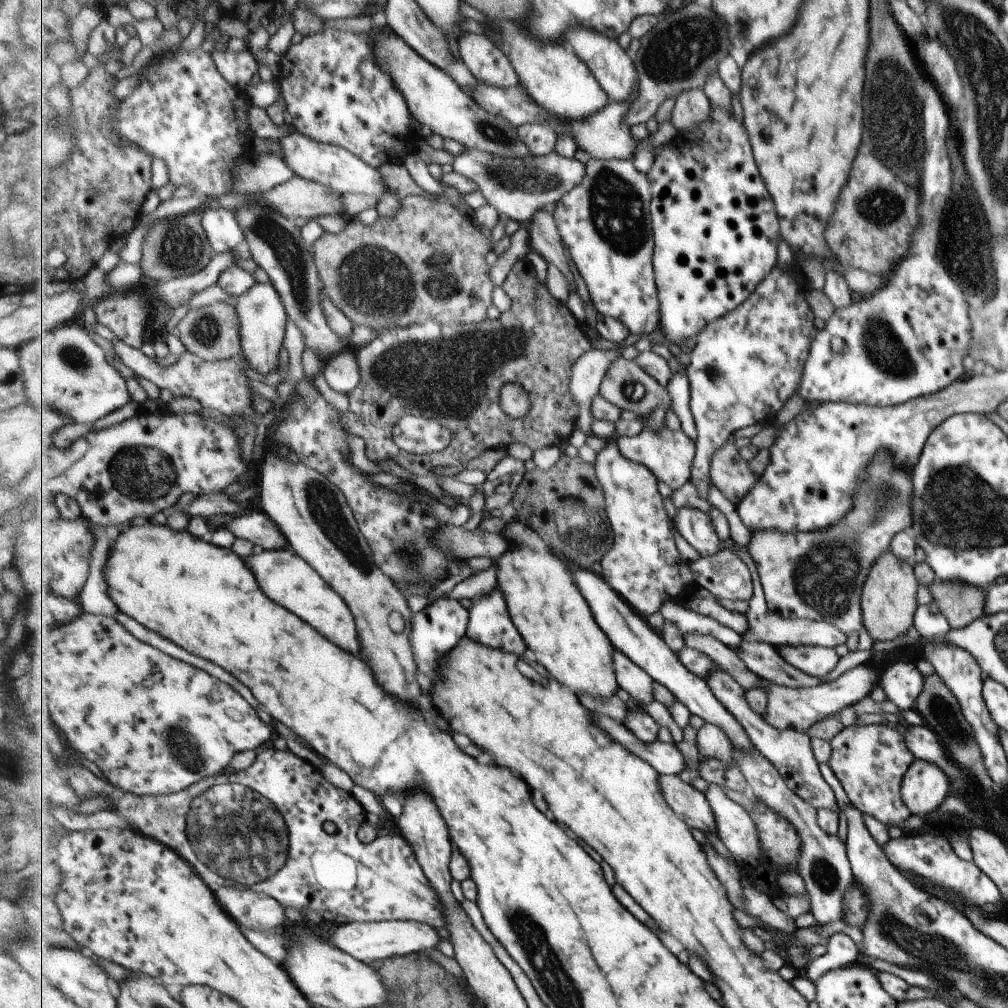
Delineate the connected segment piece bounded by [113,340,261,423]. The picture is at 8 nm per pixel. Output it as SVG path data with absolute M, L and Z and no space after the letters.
M121 340L113 343L113 347L121 361L134 372L137 378L149 381L163 390L171 391L174 398L196 399L207 410L218 410L230 418L233 416L252 416L255 423L261 417L253 406L254 394L249 386L249 378L245 374L247 369L251 369L251 366L243 355L235 359L209 363L187 352L173 365L165 367L160 366L149 356L145 356L141 350L129 347Z

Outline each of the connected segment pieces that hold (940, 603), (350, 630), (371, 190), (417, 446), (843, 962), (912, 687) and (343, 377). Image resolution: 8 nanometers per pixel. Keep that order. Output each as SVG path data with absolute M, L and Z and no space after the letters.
M934 579L927 588L950 629L964 627L982 615L982 588L975 588L971 584L956 586L943 580L935 582Z
M291 546L283 550L268 551L264 549L259 554L249 556L246 563L251 572L255 573L255 578L259 580L259 584L267 592L267 596L271 596L275 602L279 600L281 606L303 616L303 620L307 620L311 626L319 628L319 632L327 634L327 638L335 640L335 644L339 644L341 648L347 648L349 652L355 652L355 654L363 652L361 640L359 640L359 630L355 626L355 616L353 616L351 608L347 606L347 602Z
M292 124L289 125L289 134L281 138L281 156L285 164L295 172L296 176L324 184L325 186L338 190L341 194L373 194L373 196L383 196L389 192L385 186L385 178L381 174L381 169L373 168L372 165L351 152L350 149L339 145L323 144L313 137L299 132Z
M407 414L399 419L393 438L395 444L406 453L433 454L447 448L453 434L434 417Z
M837 932L827 939L825 953L808 962L799 974L813 983L818 976L829 969L856 964L857 956L858 950L853 940L843 932Z
M896 661L882 666L877 684L881 687L885 698L889 702L893 702L899 710L907 710L913 708L915 699L923 690L923 676L919 674L919 670L917 670L916 665L913 665L913 663Z
M348 347L331 356L323 374L330 388L348 396L361 382L355 349Z

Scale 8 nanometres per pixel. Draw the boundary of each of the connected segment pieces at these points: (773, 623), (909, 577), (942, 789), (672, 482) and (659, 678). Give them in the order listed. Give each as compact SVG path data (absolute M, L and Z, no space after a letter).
M728 538L723 544L722 548L729 549L734 554L739 556L749 570L751 570L751 580L753 580L753 598L749 603L749 609L746 614L746 620L749 621L749 632L745 632L742 635L743 640L749 640L749 642L765 642L765 644L771 644L771 646L821 646L821 648L833 649L835 646L841 646L845 642L845 634L833 624L825 622L825 620L807 620L807 618L797 618L797 620L791 620L779 616L777 613L772 613L766 600L766 594L763 588L762 580L759 574L759 569L750 553L744 550L737 550L734 542Z
M890 550L883 552L871 564L861 592L861 609L862 628L875 642L891 642L895 638L905 636L912 628L912 616L917 608L915 602L917 584L912 566L895 558Z
M914 758L902 776L899 794L910 814L923 816L933 812L948 791L949 780L935 764Z
M663 426L661 430L644 428L641 434L634 437L616 437L616 442L623 456L650 468L658 480L665 482L673 490L681 490L683 484L691 479L696 457L696 444L682 428L678 430L669 430L666 426Z
M581 567L574 569L579 590L583 592L583 596L587 600L591 600L591 608L595 608L595 618L602 625L607 636L610 636L616 649L624 652L635 664L647 670L656 682L665 686L679 701L683 702L693 715L704 719L706 723L723 728L735 748L741 748L745 752L755 748L755 744L753 744L743 724L713 694L713 690L709 688L709 683L685 668L685 664L677 658L677 653L667 646L667 642L663 640L660 633L653 630L644 617L627 601L624 601L601 575Z

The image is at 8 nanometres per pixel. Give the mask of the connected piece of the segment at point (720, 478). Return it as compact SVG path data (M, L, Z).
M732 440L711 460L712 484L735 506L755 488L761 475L751 471Z

